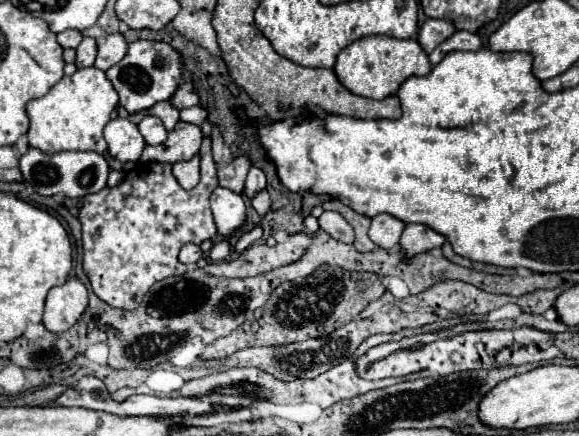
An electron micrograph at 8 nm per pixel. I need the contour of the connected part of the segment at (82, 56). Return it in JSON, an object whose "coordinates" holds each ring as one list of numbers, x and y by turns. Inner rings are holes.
{"coordinates":[[84,38,80,46,76,48,76,68,86,68,92,66,96,60,96,42,94,38]]}

